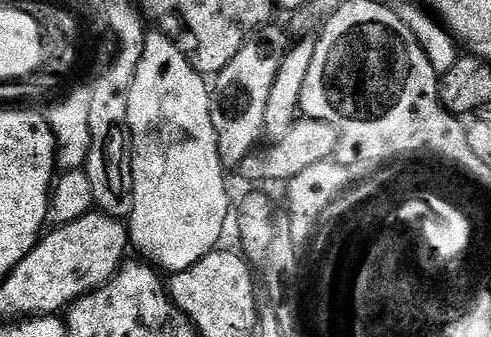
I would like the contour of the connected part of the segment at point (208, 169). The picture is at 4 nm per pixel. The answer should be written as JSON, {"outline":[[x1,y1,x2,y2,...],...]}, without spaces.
{"outline":[[166,38,158,39,152,39,149,47,144,50,141,62,135,68,133,86,129,90,127,131,131,150,131,173,133,174,133,210,129,217,129,244,134,251,136,248,140,252,138,255,144,261,150,262,156,269,162,270,164,273,174,274,189,270,189,266,193,266,198,260,205,258,218,245,215,243,218,242,219,235,223,232,223,223,227,220,227,182,223,178,225,167,219,156,218,136,214,132,213,121,210,118,211,93,208,81,187,60,186,54,179,51,174,42]]}

